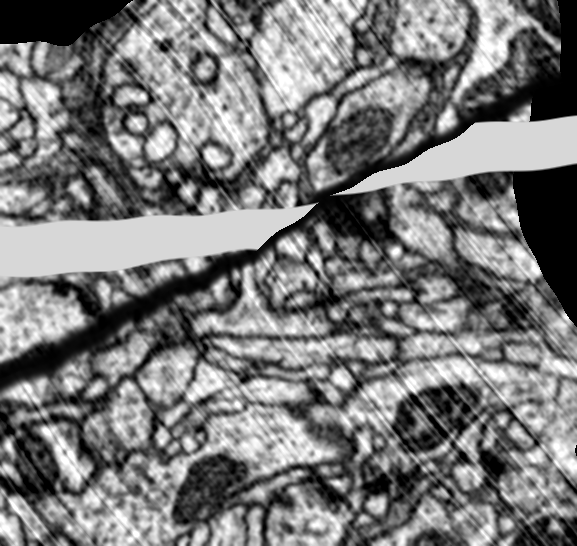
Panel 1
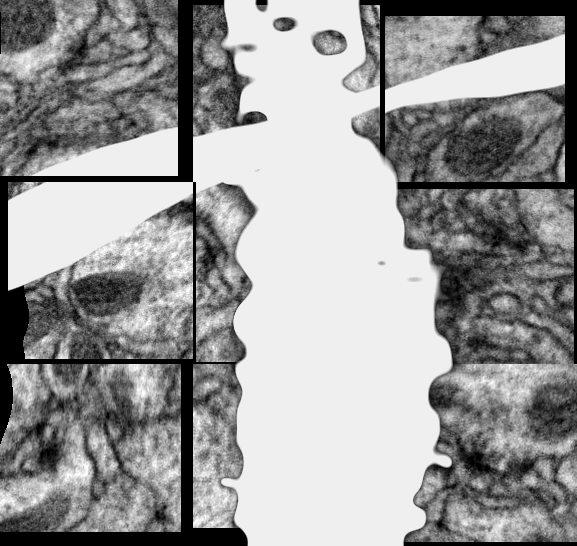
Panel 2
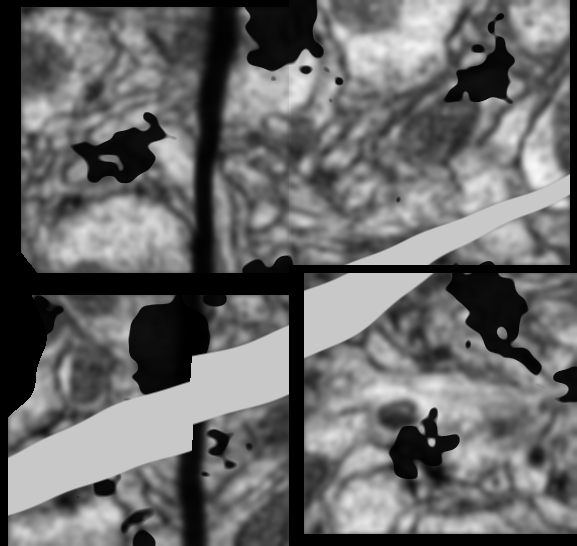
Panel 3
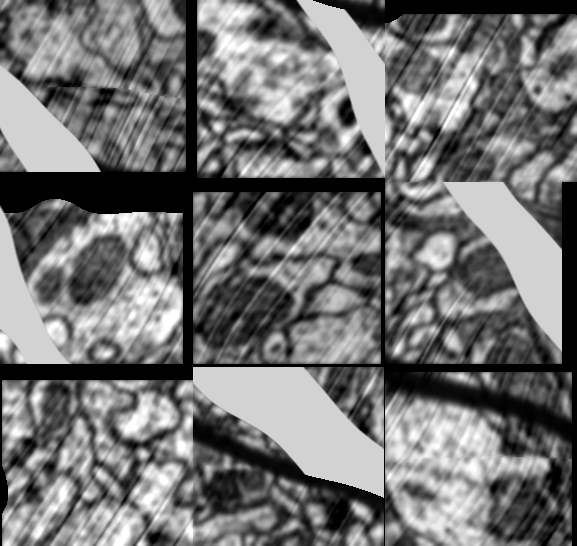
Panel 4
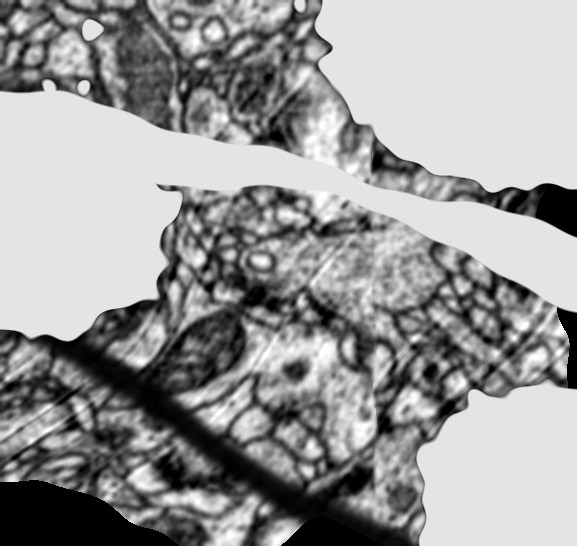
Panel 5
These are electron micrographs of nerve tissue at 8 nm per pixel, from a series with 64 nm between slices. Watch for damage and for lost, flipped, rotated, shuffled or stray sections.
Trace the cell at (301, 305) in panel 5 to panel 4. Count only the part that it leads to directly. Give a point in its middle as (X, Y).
(379, 534)

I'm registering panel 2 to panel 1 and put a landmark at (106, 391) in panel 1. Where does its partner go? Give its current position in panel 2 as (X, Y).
(200, 348)

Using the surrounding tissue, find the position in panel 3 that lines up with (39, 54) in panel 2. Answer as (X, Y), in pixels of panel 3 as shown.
(55, 103)

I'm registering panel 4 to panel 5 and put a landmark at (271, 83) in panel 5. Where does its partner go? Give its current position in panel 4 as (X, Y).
(350, 382)

